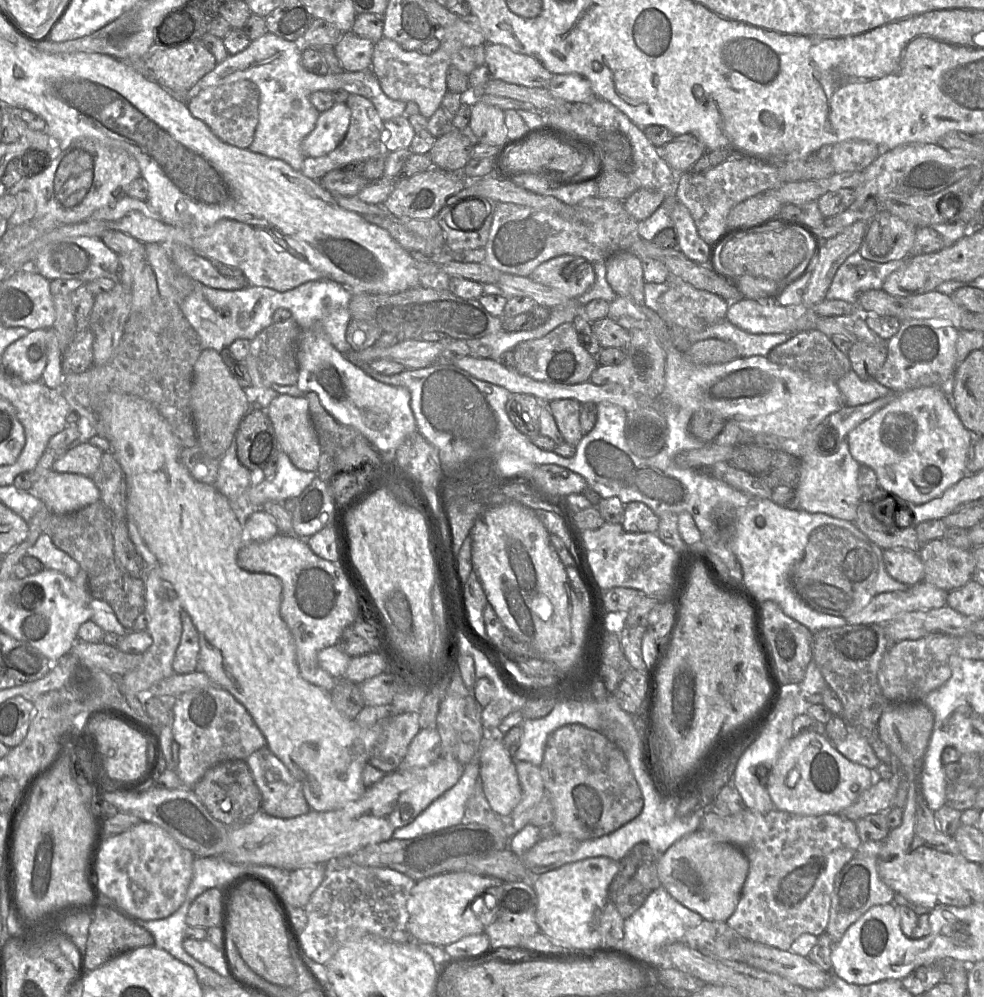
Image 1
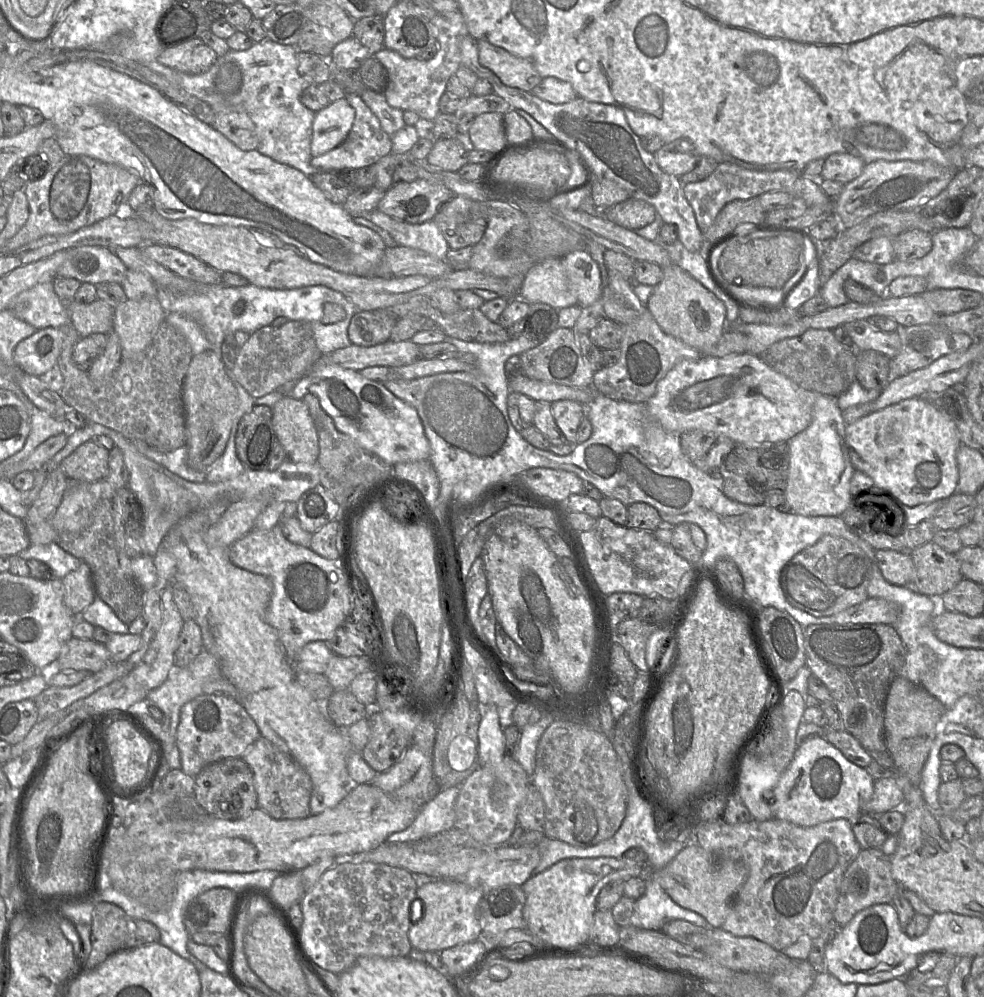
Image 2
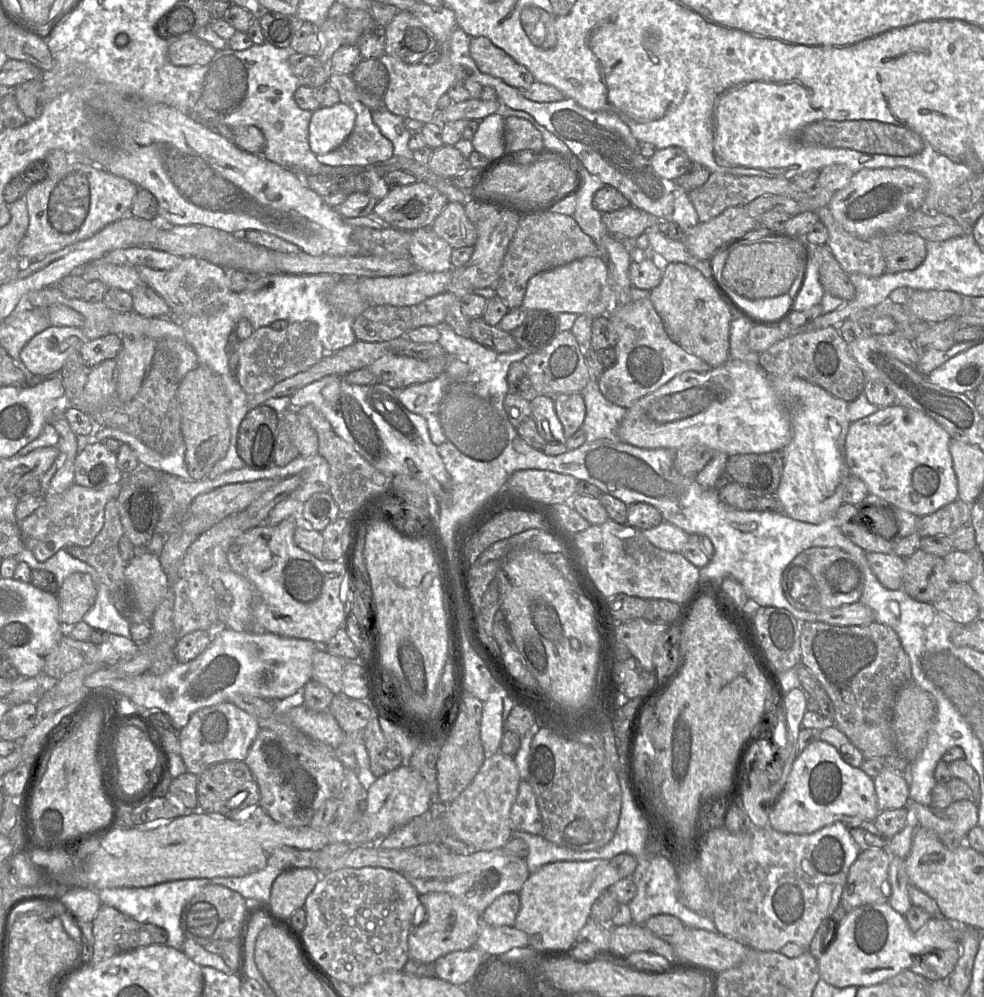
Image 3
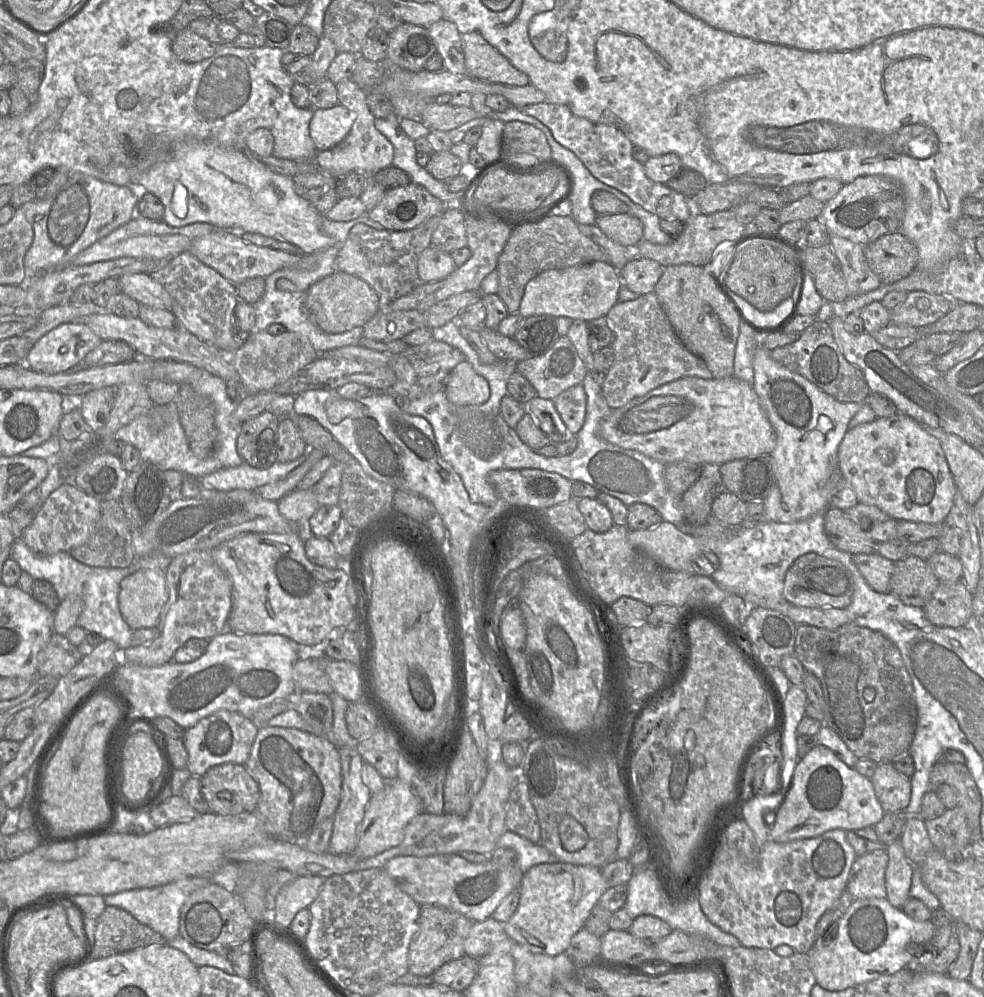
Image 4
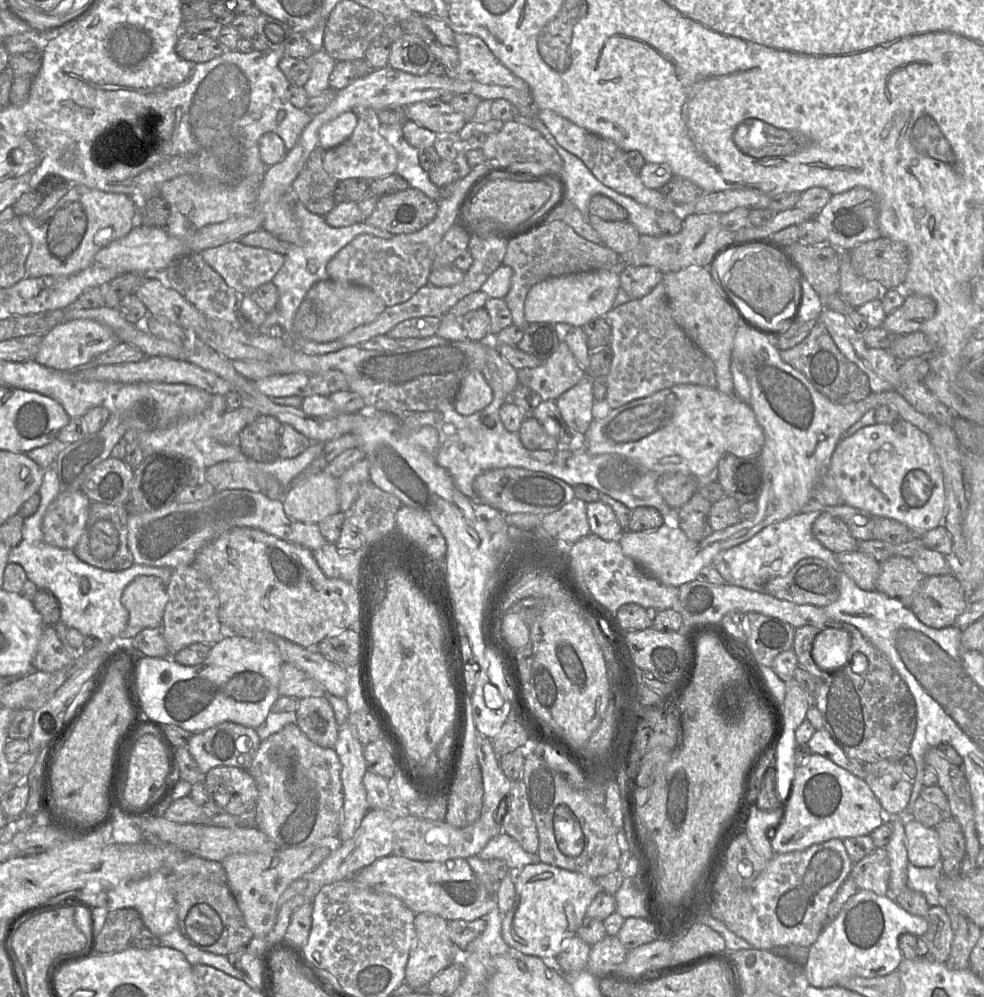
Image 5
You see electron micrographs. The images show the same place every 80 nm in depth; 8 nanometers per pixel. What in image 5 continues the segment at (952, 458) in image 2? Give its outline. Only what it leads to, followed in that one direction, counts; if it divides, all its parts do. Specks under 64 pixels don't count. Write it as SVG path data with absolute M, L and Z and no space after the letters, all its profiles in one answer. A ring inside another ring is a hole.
M899 418L889 424L875 423L842 438L827 473L835 480L843 504L862 510L872 518L896 520L906 525L915 536L923 536L943 523L946 492L939 457L928 435L908 421Z

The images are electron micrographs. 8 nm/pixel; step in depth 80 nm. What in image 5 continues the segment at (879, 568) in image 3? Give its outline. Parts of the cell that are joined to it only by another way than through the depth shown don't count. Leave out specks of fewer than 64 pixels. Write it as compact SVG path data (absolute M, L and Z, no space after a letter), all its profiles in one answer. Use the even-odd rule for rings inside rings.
M861 551L841 552L836 554L843 571L865 591L876 590L876 580L880 562Z

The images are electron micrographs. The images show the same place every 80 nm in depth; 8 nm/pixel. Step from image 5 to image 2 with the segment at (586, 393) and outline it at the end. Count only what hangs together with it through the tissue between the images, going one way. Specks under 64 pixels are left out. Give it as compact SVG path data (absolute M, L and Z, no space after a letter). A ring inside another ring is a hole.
M558 400L551 403L551 411L567 442L576 444L577 431L586 415L586 407L574 400Z

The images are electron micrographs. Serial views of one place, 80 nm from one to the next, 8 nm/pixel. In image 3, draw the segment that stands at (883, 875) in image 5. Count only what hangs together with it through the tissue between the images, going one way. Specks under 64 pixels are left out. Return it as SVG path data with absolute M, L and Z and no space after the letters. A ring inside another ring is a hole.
M886 848L861 851L849 869L840 900L840 904L847 913L863 905L889 902L891 860L892 855Z

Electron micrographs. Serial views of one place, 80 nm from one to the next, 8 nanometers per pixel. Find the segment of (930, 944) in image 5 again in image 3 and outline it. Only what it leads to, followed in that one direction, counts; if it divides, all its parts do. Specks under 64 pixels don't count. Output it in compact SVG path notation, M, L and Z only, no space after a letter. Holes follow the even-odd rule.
M960 933L958 936L958 947L950 947L949 949L936 949L932 950L920 957L917 957L911 967L912 972L923 976L929 981L947 980L952 971L954 970L956 963L960 957Z

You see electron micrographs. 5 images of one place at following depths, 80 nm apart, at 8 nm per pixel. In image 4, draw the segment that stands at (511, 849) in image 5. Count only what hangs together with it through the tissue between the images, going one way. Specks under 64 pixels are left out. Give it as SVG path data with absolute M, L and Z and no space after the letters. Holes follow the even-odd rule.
M507 829L497 840L495 849L502 847L511 848L516 852L517 865L523 873L526 873L534 865L559 862L540 842L533 843Z

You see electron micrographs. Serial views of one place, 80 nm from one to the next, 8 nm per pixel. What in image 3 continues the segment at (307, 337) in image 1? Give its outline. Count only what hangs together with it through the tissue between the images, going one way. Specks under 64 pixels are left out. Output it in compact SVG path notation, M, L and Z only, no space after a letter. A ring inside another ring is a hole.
M328 375L325 376L319 380L316 380L310 384L307 384L300 390L298 390L295 394L293 394L291 397L291 405L294 409L299 409L307 405L313 405L315 406L329 421L332 429L334 432L340 436L342 439L344 439L346 442L348 442L350 445L353 446L353 448L361 454L371 465L373 465L376 469L388 472L393 475L396 474L406 474L409 476L412 476L422 482L424 482L437 496L439 500L439 511L440 511L440 500L443 499L447 494L449 494L450 486L451 486L451 478L449 473L447 472L444 462L438 453L438 450L435 446L435 444L432 442L429 429L427 425L427 421L419 414L416 414L410 410L408 410L398 399L397 395L394 393L393 389L390 387L383 385L381 383L375 383L372 385L354 385L349 384L344 381L344 378L339 375Z

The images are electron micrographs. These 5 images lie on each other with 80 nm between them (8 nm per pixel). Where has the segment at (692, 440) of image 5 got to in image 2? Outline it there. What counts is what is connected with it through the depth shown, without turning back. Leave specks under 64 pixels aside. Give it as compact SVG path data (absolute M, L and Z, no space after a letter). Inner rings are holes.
M750 353L722 358L702 355L697 360L682 360L669 370L657 384L654 395L646 401L646 406L648 413L668 432L682 435L687 431L704 430L730 438L738 445L759 447L787 444L803 432L811 422L816 394L775 371L759 356Z

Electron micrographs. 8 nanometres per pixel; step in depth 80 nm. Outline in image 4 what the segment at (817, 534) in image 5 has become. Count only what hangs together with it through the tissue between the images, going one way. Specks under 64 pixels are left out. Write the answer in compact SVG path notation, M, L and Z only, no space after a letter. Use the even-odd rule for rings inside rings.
M839 508L824 511L824 529L830 542L841 551L851 555L876 553L877 542Z

